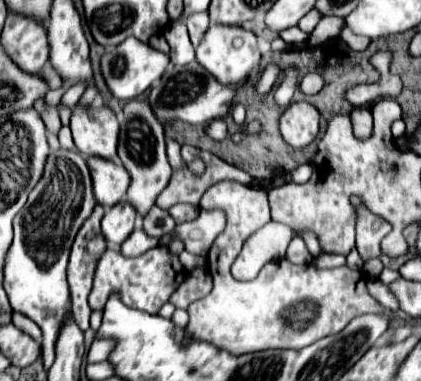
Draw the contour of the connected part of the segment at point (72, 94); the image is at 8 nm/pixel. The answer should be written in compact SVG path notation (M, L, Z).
M69 88L69 90L65 92L65 96L61 98L61 104L63 104L63 106L73 108L73 106L79 102L79 98L81 98L81 94L83 94L83 92L85 92L83 88Z

